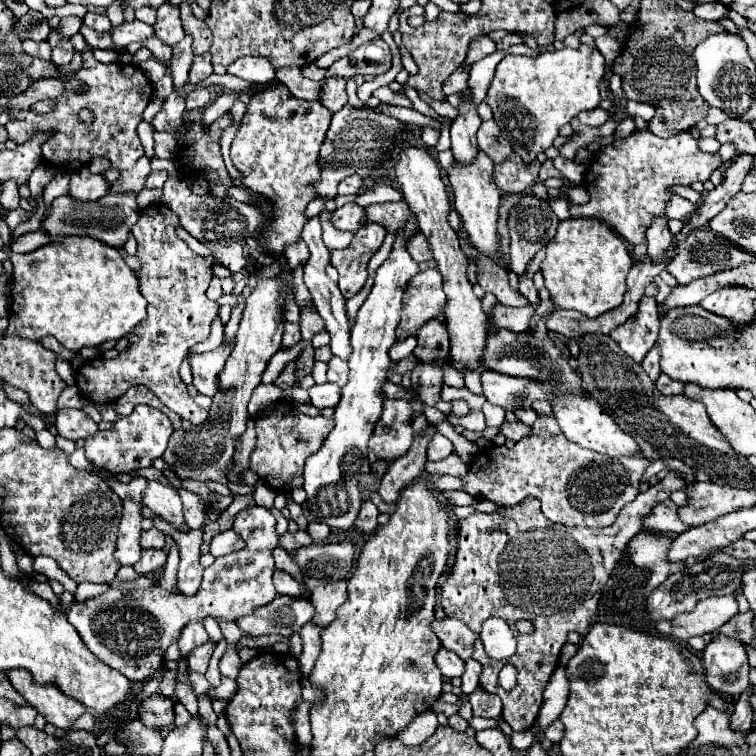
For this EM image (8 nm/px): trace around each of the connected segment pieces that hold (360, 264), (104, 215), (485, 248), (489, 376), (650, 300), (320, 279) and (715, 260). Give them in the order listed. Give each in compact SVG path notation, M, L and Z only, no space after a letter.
M365 224L351 244L343 250L331 250L331 264L339 270L341 290L361 290L367 280L367 262L383 244L387 230L381 224Z
M107 194L105 198L99 198L97 202L75 202L69 196L59 196L53 200L53 210L51 214L43 220L41 228L55 236L91 236L97 238L109 246L123 246L129 230L133 224L139 220L139 208L135 202L137 194Z
M479 152L477 158L467 166L453 164L449 168L449 182L451 182L453 194L455 194L455 210L461 218L461 226L467 232L469 242L483 256L489 256L495 262L501 260L497 222L499 222L499 206L501 206L503 196L493 182L493 162L483 152Z
M485 370L481 374L481 384L485 398L491 404L505 408L507 412L531 408L535 400L545 400L545 392L541 390L541 386L529 378L513 378Z
M645 294L639 302L637 312L625 324L617 326L609 336L621 346L627 356L631 356L635 362L641 362L657 342L659 322L661 318L657 312L657 302L653 296Z
M313 216L307 220L305 224L305 230L301 232L301 238L307 242L307 248L311 252L311 258L305 266L305 286L309 288L311 292L311 298L313 298L313 304L317 308L317 314L325 320L325 328L329 330L331 334L331 352L339 358L349 358L351 354L351 346L349 346L349 324L347 324L347 312L345 312L345 298L339 290L339 286L335 282L331 282L327 276L325 276L325 266L329 264L329 250L325 248L323 240L321 240L321 218L319 216Z
M697 228L697 230L691 230L687 234L685 242L679 242L677 244L675 256L669 260L669 264L667 264L665 270L669 274L673 274L679 284L689 284L693 280L705 278L705 276L715 274L715 272L721 272L721 270L729 270L733 266L739 266L741 262L751 262L751 260L755 260L753 254L739 250L737 246L733 246L731 242L727 242L725 238L713 234L707 228Z

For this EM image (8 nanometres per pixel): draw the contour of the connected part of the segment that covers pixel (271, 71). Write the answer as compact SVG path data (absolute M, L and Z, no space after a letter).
M239 58L237 62L233 62L229 68L227 68L229 74L233 76L239 76L251 84L257 84L257 86L265 86L265 84L271 84L273 80L277 80L275 76L275 66L269 66L267 58Z

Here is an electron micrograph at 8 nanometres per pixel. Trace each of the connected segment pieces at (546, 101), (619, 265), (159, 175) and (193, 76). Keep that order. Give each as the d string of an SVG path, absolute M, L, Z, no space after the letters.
M581 44L577 50L561 48L555 52L543 52L537 58L507 54L495 70L495 78L489 86L485 102L491 106L497 126L501 128L503 138L511 144L515 154L519 154L525 162L533 162L539 152L543 152L545 148L549 148L553 144L553 140L557 138L559 128L563 124L567 124L579 112L593 110L599 106L599 102L601 102L599 86L605 80L605 74L607 74L607 68L605 68L603 54L595 46L587 46L587 44Z
M569 218L559 222L557 234L547 244L547 256L541 262L545 288L559 308L577 310L597 318L623 302L625 276L633 266L629 246L597 218Z
M161 170L161 172L151 172L151 174L147 176L147 180L145 180L145 186L147 186L147 188L161 188L161 186L165 184L165 180L167 180L167 172L165 172L165 170Z
M207 52L207 54L195 56L195 60L191 64L191 70L189 70L189 82L201 82L211 72L213 72L213 68L211 68L211 54Z

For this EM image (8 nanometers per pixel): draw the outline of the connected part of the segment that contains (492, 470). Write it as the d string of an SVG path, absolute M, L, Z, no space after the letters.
M539 416L531 426L533 434L529 438L519 440L513 448L505 446L491 446L481 450L469 466L469 472L463 476L465 490L471 496L483 496L499 506L517 506L523 496L535 496L541 502L543 514L557 524L579 528L605 528L611 526L621 512L621 508L635 500L639 494L639 480L649 462L645 458L607 458L593 450L581 448L569 442L555 418Z

